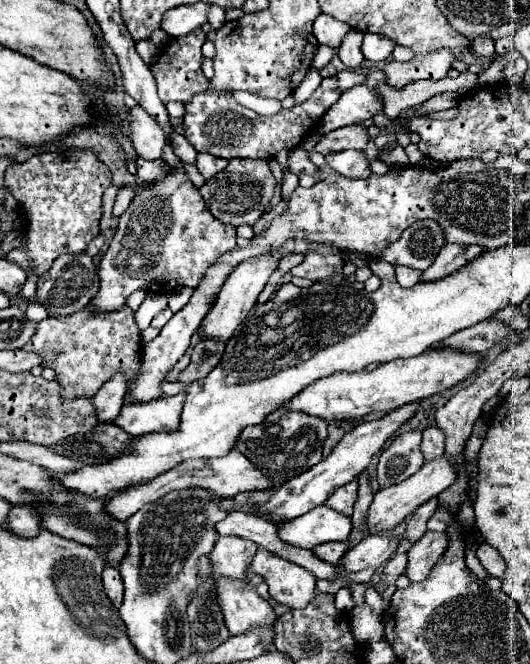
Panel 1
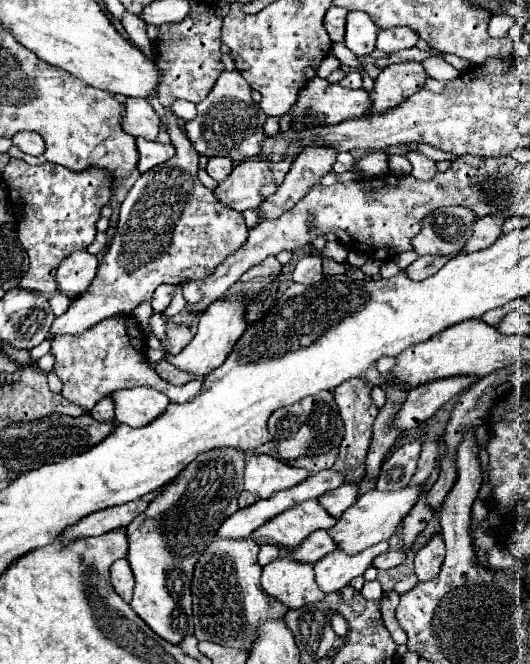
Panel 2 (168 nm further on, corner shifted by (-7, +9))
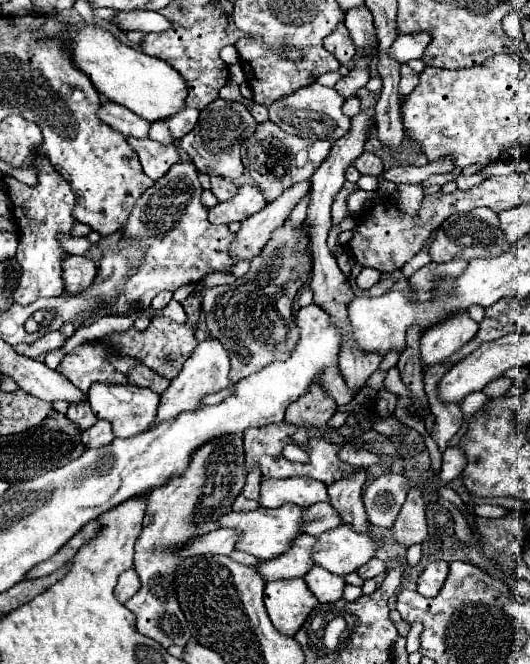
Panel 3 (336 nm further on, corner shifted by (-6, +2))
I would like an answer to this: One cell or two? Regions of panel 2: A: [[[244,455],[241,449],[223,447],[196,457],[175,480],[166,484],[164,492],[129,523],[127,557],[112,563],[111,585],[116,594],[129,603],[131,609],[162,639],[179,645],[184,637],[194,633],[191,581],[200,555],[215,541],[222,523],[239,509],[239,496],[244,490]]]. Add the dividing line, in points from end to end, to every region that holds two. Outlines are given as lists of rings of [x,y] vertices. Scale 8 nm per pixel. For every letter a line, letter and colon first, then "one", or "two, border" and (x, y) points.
A: two, border (126, 558), (134, 577), (132, 596), (129, 602)

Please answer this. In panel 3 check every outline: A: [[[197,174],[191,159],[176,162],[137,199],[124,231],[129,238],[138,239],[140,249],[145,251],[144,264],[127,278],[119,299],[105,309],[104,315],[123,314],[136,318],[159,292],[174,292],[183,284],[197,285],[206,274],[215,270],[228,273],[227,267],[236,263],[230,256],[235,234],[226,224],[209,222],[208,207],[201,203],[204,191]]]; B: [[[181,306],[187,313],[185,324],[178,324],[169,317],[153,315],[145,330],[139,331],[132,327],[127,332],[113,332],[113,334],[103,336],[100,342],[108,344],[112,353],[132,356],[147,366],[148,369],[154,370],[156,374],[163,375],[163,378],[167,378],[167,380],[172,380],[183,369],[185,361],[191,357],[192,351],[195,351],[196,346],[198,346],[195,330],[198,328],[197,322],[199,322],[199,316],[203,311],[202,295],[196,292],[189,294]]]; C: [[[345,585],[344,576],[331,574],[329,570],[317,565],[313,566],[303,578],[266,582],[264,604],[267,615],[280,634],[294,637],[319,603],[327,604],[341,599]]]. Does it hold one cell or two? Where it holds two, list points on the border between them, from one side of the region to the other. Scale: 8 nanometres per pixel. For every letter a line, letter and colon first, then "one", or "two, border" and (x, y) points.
A: one
B: one
C: two, border (303, 578), (304, 583), (319, 602)

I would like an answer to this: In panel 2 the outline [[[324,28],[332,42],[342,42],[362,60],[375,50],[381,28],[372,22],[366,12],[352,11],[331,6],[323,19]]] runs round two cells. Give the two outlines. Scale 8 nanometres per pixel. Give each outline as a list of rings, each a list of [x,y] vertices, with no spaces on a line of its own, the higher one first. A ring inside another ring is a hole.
[[[331,6],[325,13],[323,24],[332,42],[342,42],[345,39],[345,22],[348,13],[348,10],[335,6]]]
[[[352,11],[345,22],[344,44],[362,60],[375,50],[376,39],[381,28],[372,22],[366,12]]]

